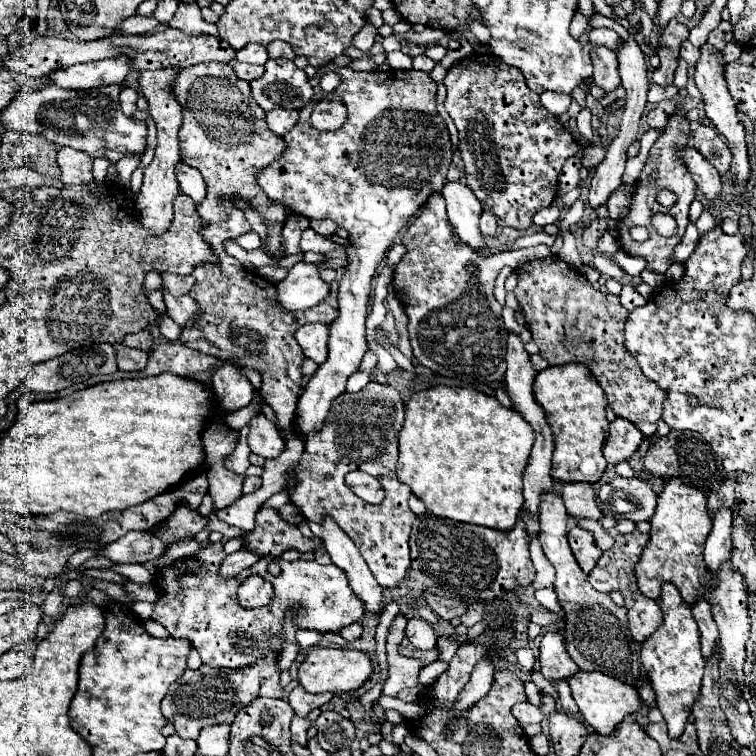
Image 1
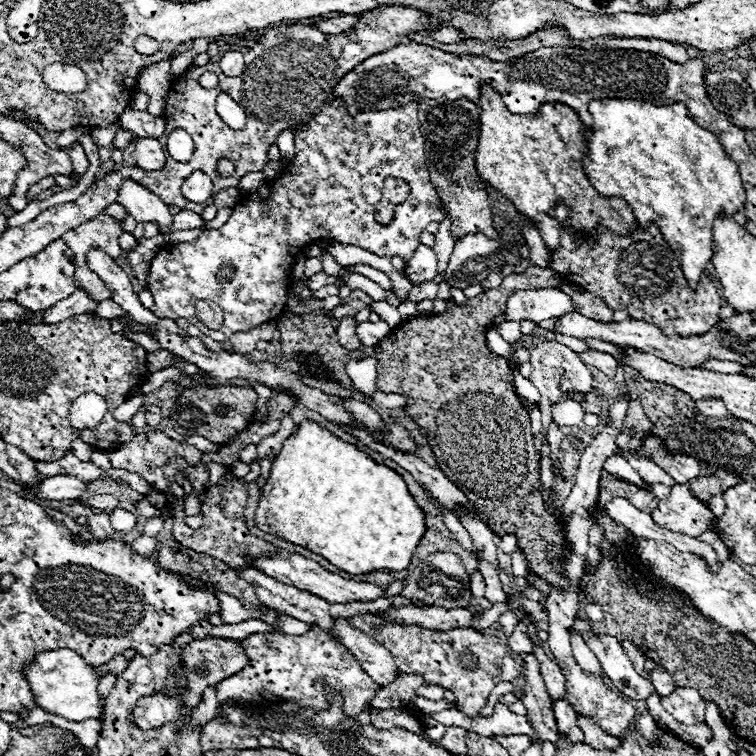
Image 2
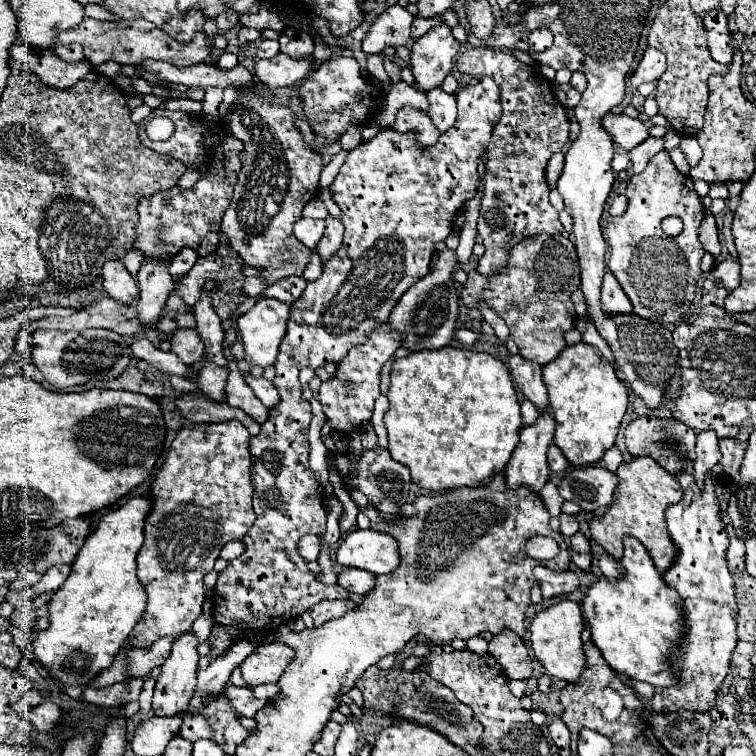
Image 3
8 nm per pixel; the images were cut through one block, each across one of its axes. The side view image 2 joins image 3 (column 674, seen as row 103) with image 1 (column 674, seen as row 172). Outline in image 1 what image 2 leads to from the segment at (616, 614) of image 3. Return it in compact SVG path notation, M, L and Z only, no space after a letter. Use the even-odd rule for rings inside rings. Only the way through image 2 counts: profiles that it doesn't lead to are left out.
M666 582L662 586L662 596L658 600L660 610L664 612L664 624L642 644L642 666L648 674L648 680L656 692L656 704L668 724L668 736L678 738L684 732L692 704L700 698L700 682L704 672L704 658L700 654L700 632L696 620L690 612L690 606L682 600L678 588Z

